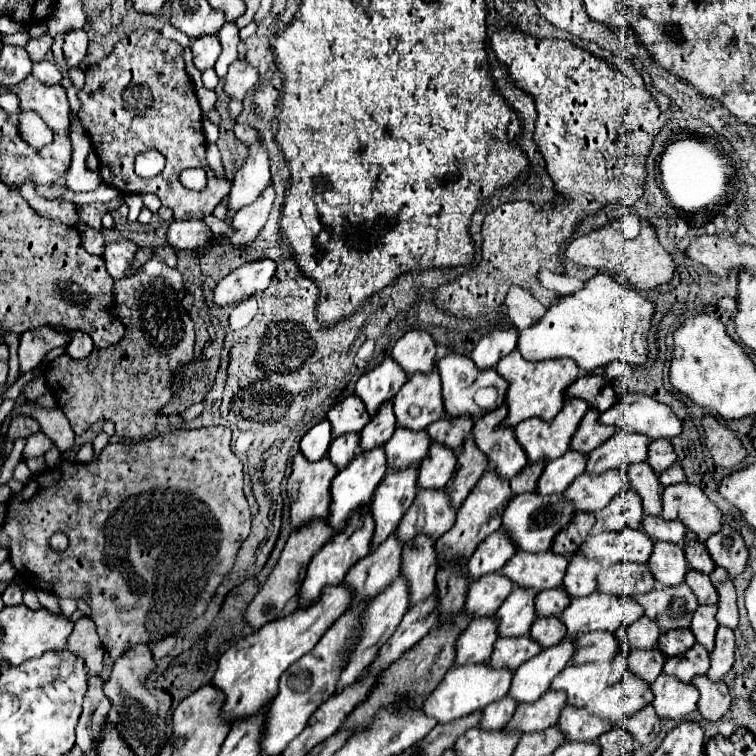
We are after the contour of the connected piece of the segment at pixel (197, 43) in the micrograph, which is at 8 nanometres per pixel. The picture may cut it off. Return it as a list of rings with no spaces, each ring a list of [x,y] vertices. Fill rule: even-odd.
[[[198,36],[192,40],[192,54],[194,54],[194,64],[202,72],[208,68],[214,68],[216,58],[220,54],[220,42],[216,36]]]

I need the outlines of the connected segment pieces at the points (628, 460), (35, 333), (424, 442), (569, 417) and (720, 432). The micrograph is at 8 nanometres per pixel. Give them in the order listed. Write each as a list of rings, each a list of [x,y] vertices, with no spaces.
[[[616,432],[604,444],[588,454],[586,472],[588,474],[604,474],[608,470],[620,470],[636,462],[646,460],[648,438],[634,432]]]
[[[40,326],[34,330],[28,330],[20,336],[20,348],[18,348],[18,358],[20,358],[20,376],[34,370],[44,356],[58,346],[64,346],[70,340],[66,334],[58,334],[50,330],[48,326]]]
[[[396,428],[388,444],[384,444],[388,470],[406,470],[420,466],[420,462],[428,454],[428,448],[430,444],[424,432],[404,432],[404,428]]]
[[[568,400],[568,404],[564,404],[560,414],[550,422],[542,420],[520,422],[514,428],[514,432],[528,460],[536,464],[540,460],[550,462],[562,456],[570,448],[570,440],[586,410],[588,406],[584,406],[582,400]]]
[[[708,414],[702,418],[702,428],[704,428],[704,440],[706,448],[712,454],[712,460],[722,466],[722,468],[736,468],[744,456],[748,454],[746,448],[740,444],[740,440],[734,436],[732,430],[728,430],[724,424],[716,420],[716,416]]]

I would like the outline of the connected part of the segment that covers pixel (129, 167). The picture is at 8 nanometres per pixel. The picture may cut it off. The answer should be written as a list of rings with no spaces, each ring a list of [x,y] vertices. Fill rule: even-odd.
[[[138,28],[130,32],[114,46],[112,54],[102,58],[98,66],[92,68],[92,72],[86,72],[86,84],[78,92],[78,98],[80,98],[80,112],[78,112],[80,122],[90,136],[92,150],[100,158],[100,176],[108,186],[120,190],[122,194],[154,192],[160,196],[164,206],[172,208],[176,220],[200,220],[212,214],[214,206],[220,204],[224,196],[228,196],[230,182],[218,180],[206,162],[206,138],[202,132],[202,114],[198,108],[194,84],[190,82],[190,76],[184,70],[182,46],[178,42],[162,38],[160,32],[156,30]],[[144,150],[164,150],[166,156],[164,172],[148,180],[140,178],[134,172],[134,158]],[[194,166],[204,168],[208,176],[208,184],[202,192],[190,192],[178,182],[178,174],[184,168],[194,168]]]

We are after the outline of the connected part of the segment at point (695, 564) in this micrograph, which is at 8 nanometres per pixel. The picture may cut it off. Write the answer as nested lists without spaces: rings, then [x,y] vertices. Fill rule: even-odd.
[[[688,532],[686,538],[684,538],[684,554],[686,554],[686,562],[688,562],[690,568],[696,570],[696,572],[710,574],[710,572],[716,568],[716,566],[712,564],[712,558],[708,556],[706,546],[700,544],[692,532]]]

